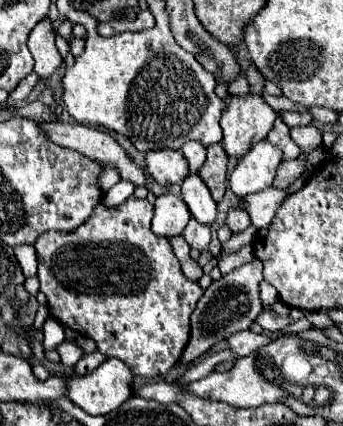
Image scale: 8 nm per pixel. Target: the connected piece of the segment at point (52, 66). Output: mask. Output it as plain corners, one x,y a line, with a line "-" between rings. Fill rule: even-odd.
43,20
43,24
35,26
35,30
29,36
29,50
35,60
35,72
41,80
49,78
61,66
63,58
55,46
51,20

